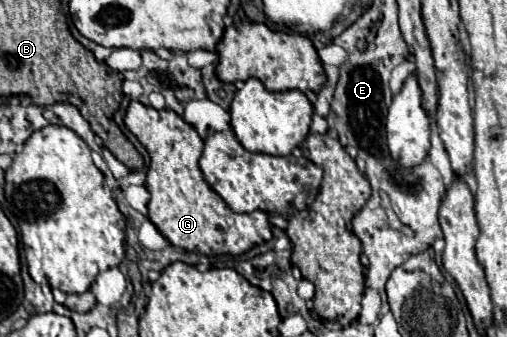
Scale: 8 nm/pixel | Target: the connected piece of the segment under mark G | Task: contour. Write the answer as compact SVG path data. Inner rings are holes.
M131 101L123 121L125 127L141 141L141 145L147 149L151 157L145 181L145 187L151 193L147 217L171 245L181 247L185 251L199 251L205 255L241 255L253 245L265 243L273 237L265 211L235 213L205 183L199 169L203 139L175 111L163 109L161 119L157 109L147 107L139 101Z

